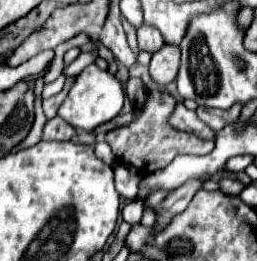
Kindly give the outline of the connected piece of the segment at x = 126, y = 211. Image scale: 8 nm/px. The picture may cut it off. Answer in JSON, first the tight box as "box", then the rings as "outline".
{"box":[121,199,144,225],"outline":[[[134,199],[128,203],[121,210],[121,216],[123,217],[123,220],[132,225],[139,223],[143,215],[143,203],[144,200],[140,199]]]}

